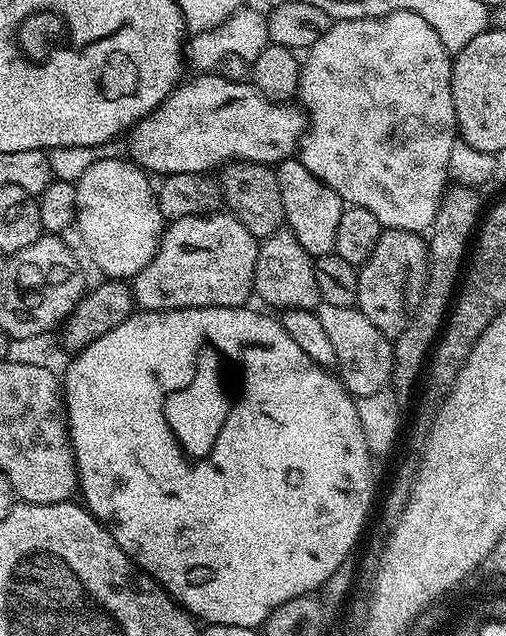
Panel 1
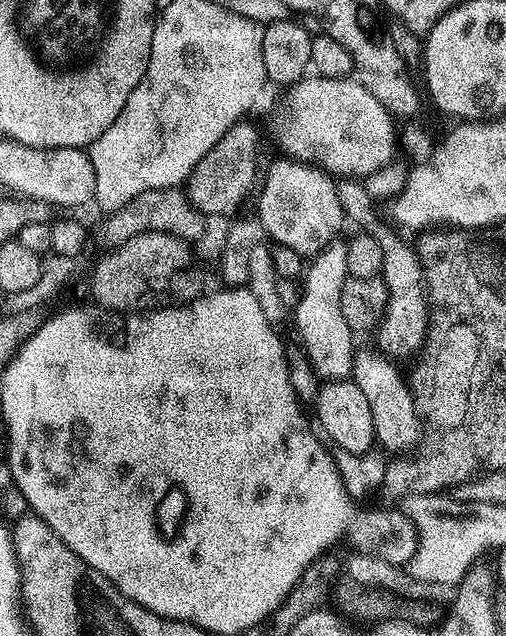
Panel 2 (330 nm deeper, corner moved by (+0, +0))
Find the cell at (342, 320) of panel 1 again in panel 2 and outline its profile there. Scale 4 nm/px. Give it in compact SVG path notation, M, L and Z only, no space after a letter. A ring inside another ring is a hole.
M372 352L355 353L352 362L352 383L362 390L370 405L370 415L374 418L374 434L376 444L384 447L388 454L408 454L416 443L422 440L422 421L416 410L416 401L409 381L400 377L397 365L386 356ZM373 352L373 353L372 353ZM376 355L376 356L375 356ZM396 367L396 368L395 368Z

